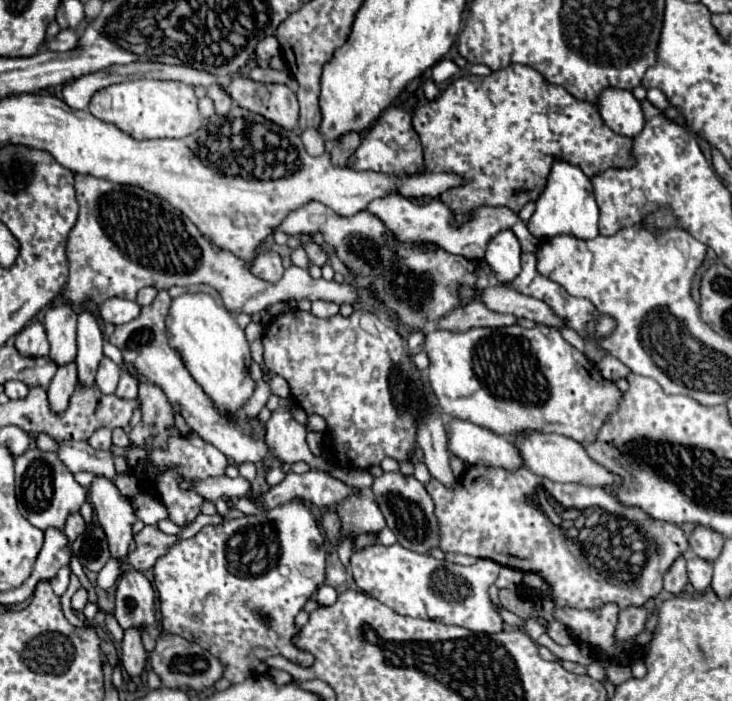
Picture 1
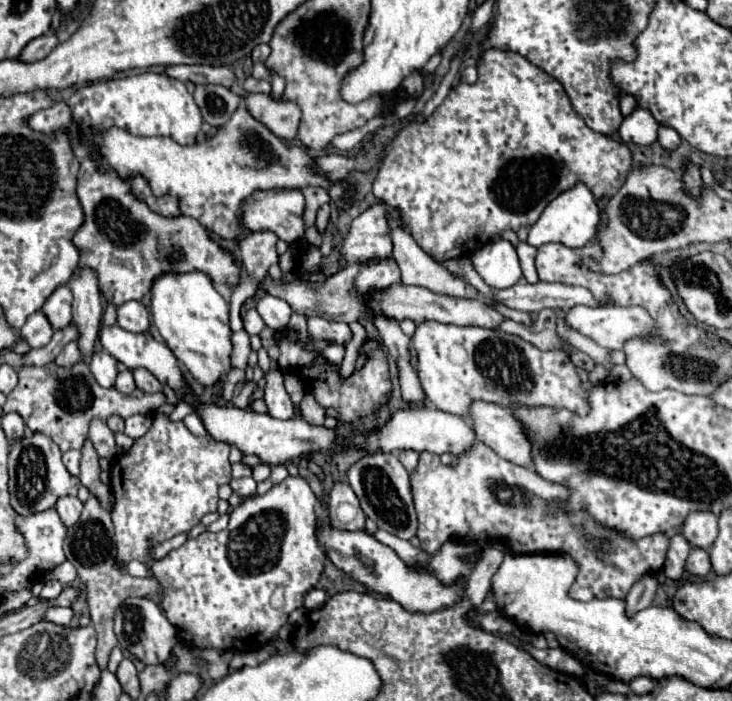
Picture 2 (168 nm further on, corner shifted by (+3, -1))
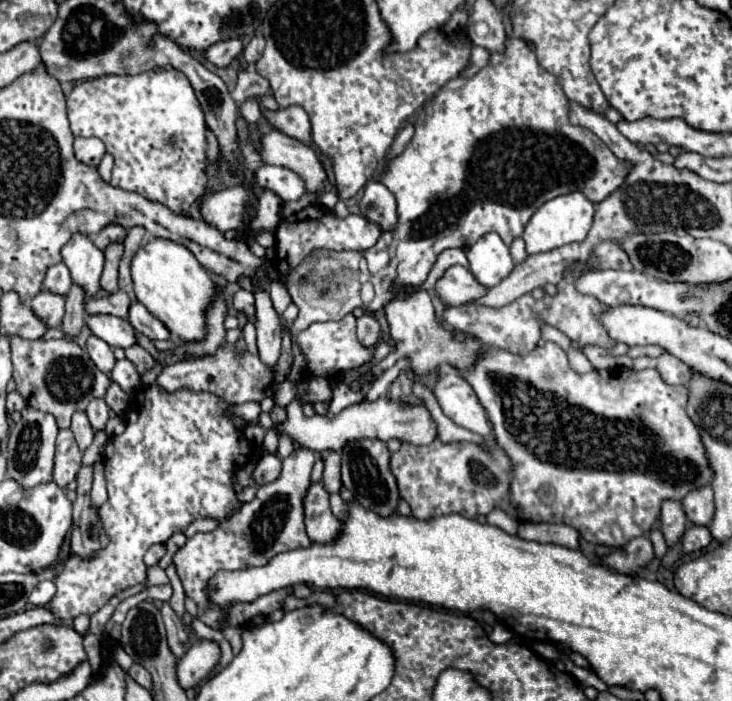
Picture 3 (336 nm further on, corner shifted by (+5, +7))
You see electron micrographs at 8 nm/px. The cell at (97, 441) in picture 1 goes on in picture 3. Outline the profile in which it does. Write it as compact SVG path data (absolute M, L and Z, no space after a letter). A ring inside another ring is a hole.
M93 399L93 401L87 405L85 413L87 413L93 429L105 429L105 423L107 423L107 419L109 419L109 415L107 415L107 413L109 413L109 407L107 407L107 403L105 403L103 399Z

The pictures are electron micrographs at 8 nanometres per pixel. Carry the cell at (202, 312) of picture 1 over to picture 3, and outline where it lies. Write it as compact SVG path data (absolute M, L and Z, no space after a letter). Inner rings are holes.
M149 239L133 255L131 279L137 301L161 319L175 337L201 339L205 335L205 303L213 295L213 281L187 247L171 239Z

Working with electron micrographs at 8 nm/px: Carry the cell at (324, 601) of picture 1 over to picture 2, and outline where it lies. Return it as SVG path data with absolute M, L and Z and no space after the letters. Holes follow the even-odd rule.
M311 589L311 591L307 593L307 597L305 597L305 607L307 607L309 611L319 609L319 607L325 603L325 599L327 599L327 593L325 593L323 589Z

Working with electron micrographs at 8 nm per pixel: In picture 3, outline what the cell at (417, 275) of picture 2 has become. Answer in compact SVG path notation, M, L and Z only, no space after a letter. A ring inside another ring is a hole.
M369 181L365 185L365 193L359 207L361 215L377 223L383 231L389 231L389 227L397 223L397 205L393 193L379 181Z

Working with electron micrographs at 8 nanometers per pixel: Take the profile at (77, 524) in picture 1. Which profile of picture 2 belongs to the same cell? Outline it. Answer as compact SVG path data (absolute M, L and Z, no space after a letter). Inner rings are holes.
M63 497L63 499L59 499L55 509L57 509L63 525L73 527L79 521L79 515L83 511L83 503L77 497Z

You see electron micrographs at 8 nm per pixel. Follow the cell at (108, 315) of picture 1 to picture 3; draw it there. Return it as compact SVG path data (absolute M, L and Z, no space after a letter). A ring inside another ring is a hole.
M135 301L135 303L133 303L133 311L129 311L129 323L131 323L139 333L147 335L151 341L155 341L155 339L163 339L163 341L171 339L169 329L167 329L157 317L153 317L153 315L145 309L145 305L141 305L139 301Z

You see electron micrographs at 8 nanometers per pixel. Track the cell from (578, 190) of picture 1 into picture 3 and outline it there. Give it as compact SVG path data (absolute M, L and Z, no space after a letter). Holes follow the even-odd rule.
M579 191L547 201L545 205L541 205L535 211L535 215L529 219L529 223L525 227L523 241L527 245L527 253L535 255L535 253L551 251L551 249L557 249L557 247L563 247L569 243L585 241L585 237L591 229L591 223L593 223L593 213L595 213L595 205L589 203L589 199L585 199L585 195Z

